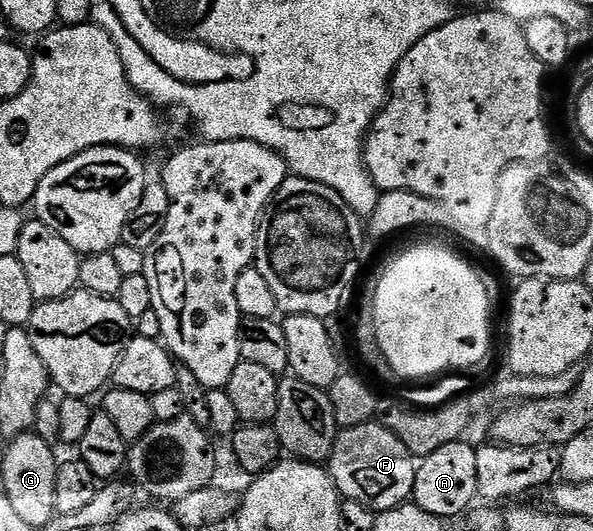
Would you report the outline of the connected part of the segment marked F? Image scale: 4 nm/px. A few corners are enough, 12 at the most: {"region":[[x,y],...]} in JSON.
{"region":[[386,426],[345,427],[328,459],[347,502],[411,501],[414,455]]}

